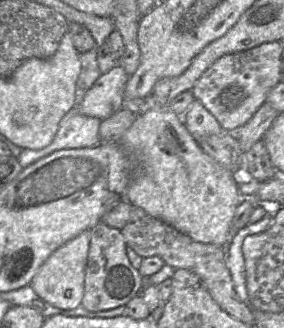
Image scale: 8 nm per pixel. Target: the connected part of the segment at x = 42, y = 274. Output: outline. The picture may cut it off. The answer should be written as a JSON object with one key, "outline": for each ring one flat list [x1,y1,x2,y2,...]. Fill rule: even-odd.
{"outline":[[87,230,55,250,33,277,30,286,34,292,56,308,70,310,79,307,84,295,89,247,90,230]]}

